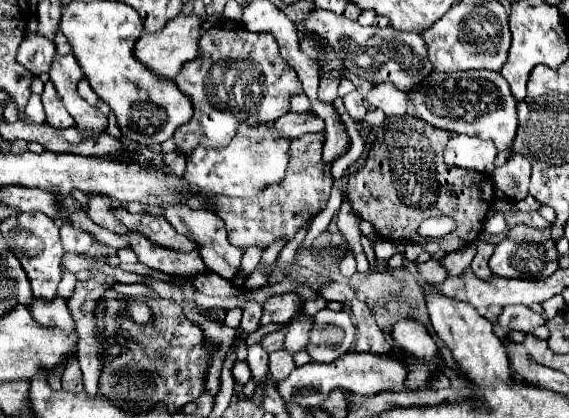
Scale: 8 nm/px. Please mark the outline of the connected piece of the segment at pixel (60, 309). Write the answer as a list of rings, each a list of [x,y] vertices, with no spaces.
[[[55,297],[51,303],[35,301],[31,305],[31,315],[35,321],[39,321],[41,325],[47,325],[47,327],[59,327],[63,331],[71,331],[75,327],[73,319],[67,311],[67,305],[61,297]]]

